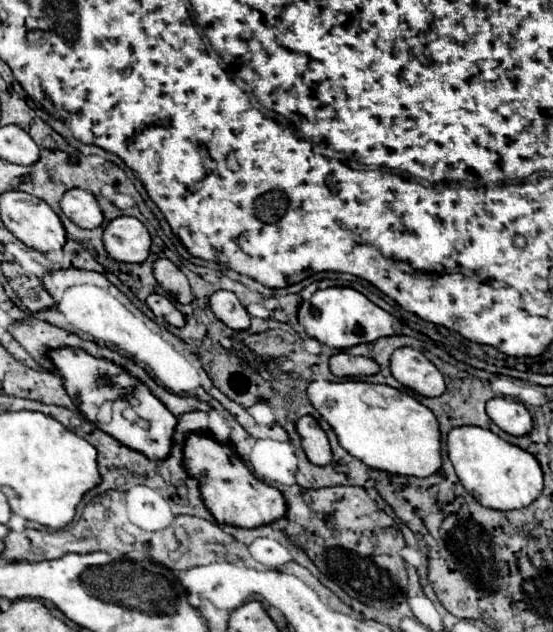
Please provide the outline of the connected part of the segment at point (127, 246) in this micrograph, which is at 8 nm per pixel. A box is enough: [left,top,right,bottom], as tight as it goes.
[103,216,151,262]

